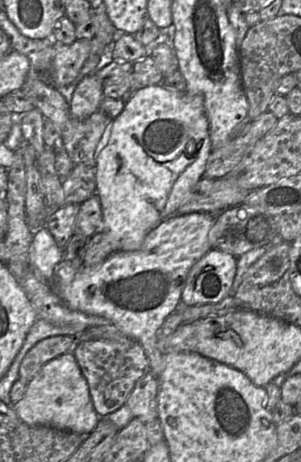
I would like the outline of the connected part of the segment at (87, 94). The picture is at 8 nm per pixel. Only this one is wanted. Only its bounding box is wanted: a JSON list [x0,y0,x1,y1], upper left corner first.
[70,70,104,119]

